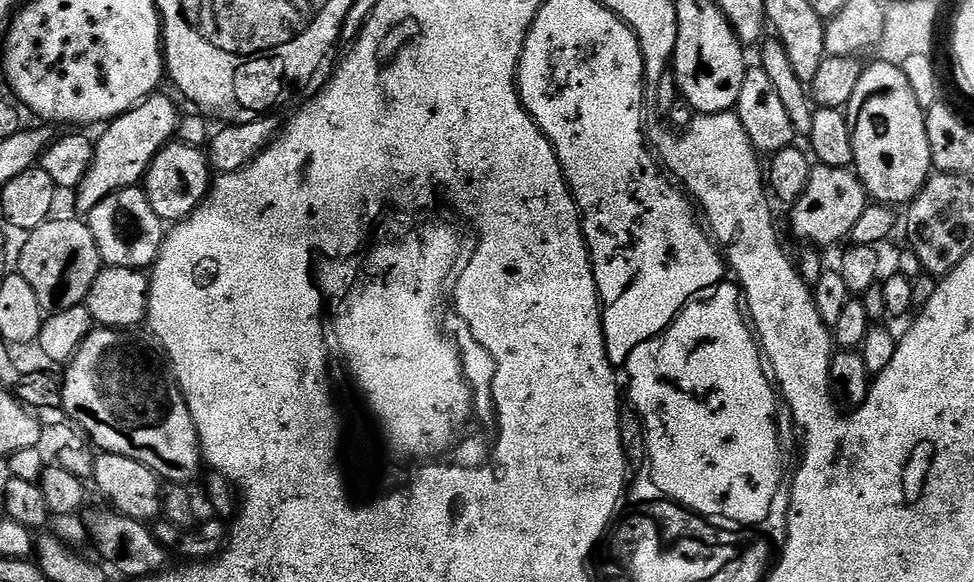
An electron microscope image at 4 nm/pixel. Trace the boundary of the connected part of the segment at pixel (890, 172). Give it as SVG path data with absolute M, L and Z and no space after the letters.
M869 63L858 78L846 115L852 125L854 171L869 197L877 204L911 204L934 169L924 121L926 112L920 108L901 65Z

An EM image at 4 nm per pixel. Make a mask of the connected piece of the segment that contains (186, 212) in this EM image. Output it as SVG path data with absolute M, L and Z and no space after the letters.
M172 140L155 156L154 162L148 167L144 189L154 214L165 223L176 224L188 217L207 199L211 181L212 170L208 165L207 155L199 147Z

